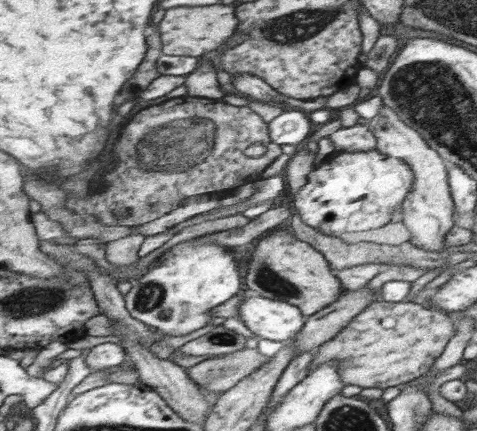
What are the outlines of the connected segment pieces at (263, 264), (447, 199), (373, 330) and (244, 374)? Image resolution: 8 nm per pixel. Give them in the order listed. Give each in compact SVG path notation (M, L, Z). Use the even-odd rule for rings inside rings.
M281 229L265 235L259 242L256 250L252 252L246 284L250 288L250 293L289 302L294 306L300 307L308 317L320 313L327 306L340 300L345 292L341 278L337 275L333 265L322 251L319 251L313 244L303 241L296 232L288 232L288 230Z
M382 105L378 114L366 124L370 132L377 140L377 150L382 154L401 159L402 162L412 167L415 181L412 193L406 198L399 219L411 232L410 242L414 246L427 251L443 251L445 234L454 226L456 221L456 208L449 191L449 178L446 162L439 156L436 150L424 140L424 137L411 126L408 126L394 112L392 107Z
M384 300L368 305L338 336L316 351L311 371L324 363L338 361L346 385L387 389L407 384L432 370L445 346L455 335L456 321L440 311L424 307L420 301L393 303Z
M258 347L255 349L245 348L244 350L218 357L210 357L208 360L197 363L196 366L188 369L190 377L197 382L200 388L206 387L208 391L216 394L226 393L238 386L242 380L252 377L258 370L270 363L270 356L261 354Z

